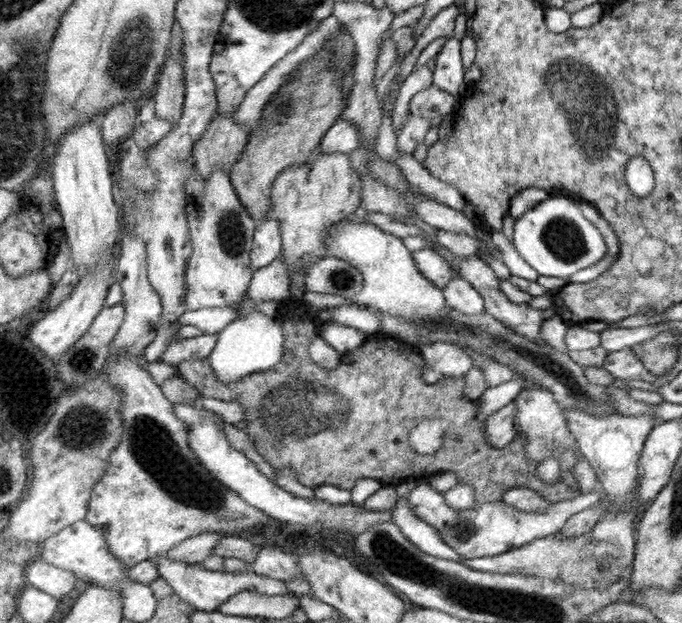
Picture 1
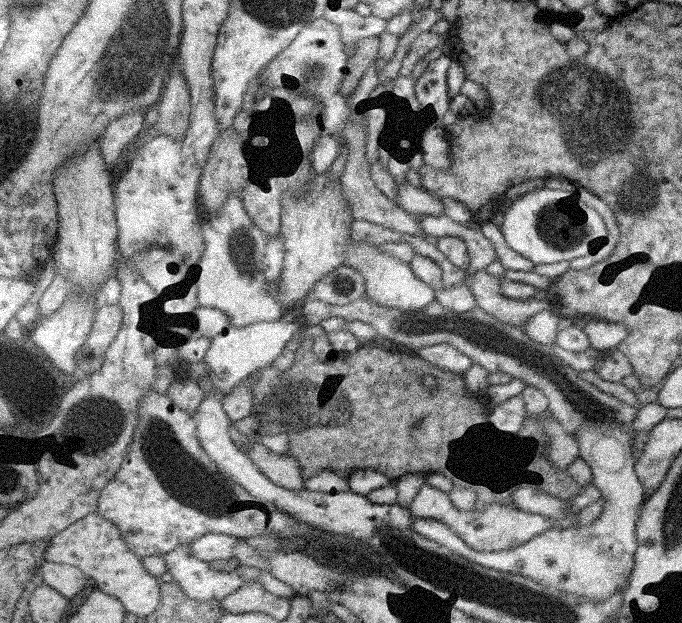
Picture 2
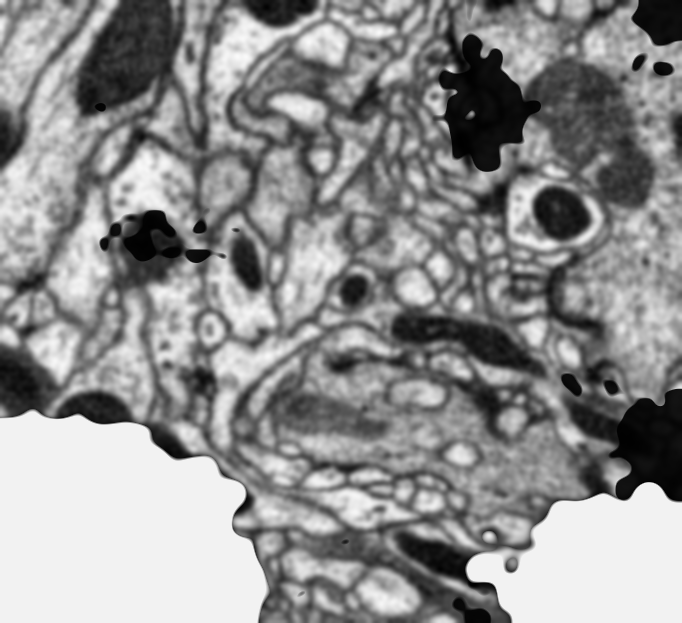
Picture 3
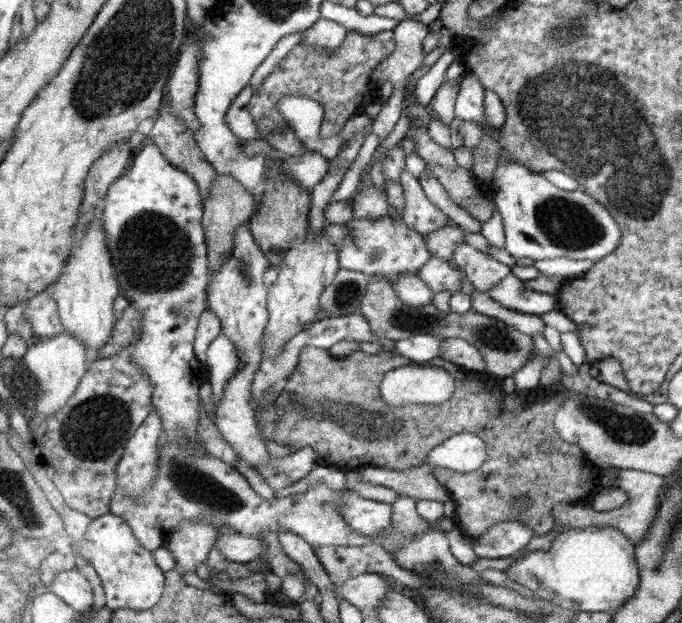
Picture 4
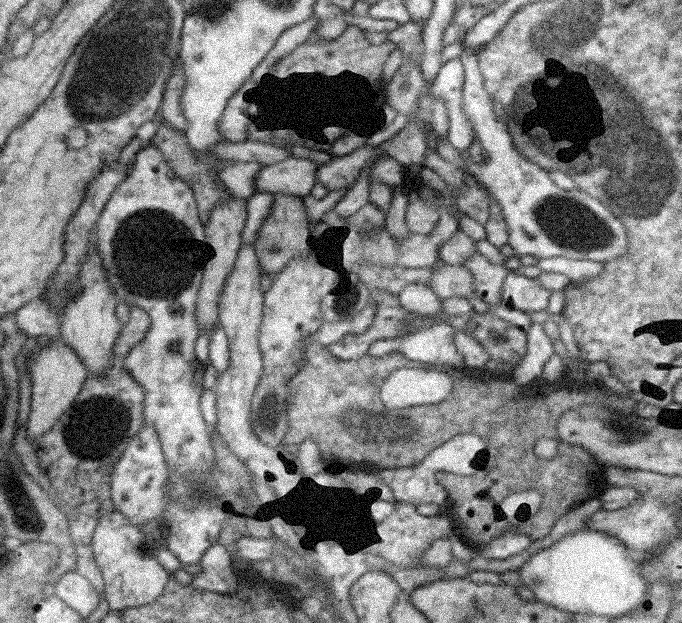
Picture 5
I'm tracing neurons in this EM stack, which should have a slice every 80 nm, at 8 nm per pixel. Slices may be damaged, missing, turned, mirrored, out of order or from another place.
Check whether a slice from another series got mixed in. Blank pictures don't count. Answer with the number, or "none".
none

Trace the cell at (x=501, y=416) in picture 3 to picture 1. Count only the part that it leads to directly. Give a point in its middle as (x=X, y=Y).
(x=501, y=432)

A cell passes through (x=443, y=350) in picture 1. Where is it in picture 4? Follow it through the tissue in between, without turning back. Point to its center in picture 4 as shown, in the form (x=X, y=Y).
(x=457, y=351)

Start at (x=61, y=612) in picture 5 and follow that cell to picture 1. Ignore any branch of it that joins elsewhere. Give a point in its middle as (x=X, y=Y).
(x=35, y=607)

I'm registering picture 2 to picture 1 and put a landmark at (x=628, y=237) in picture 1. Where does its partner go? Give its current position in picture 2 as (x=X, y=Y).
(x=624, y=219)

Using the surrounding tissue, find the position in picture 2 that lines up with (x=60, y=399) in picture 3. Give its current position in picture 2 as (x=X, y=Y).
(x=65, y=402)

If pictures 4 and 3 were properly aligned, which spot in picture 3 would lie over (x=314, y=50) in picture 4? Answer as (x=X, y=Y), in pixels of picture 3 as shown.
(x=316, y=51)

